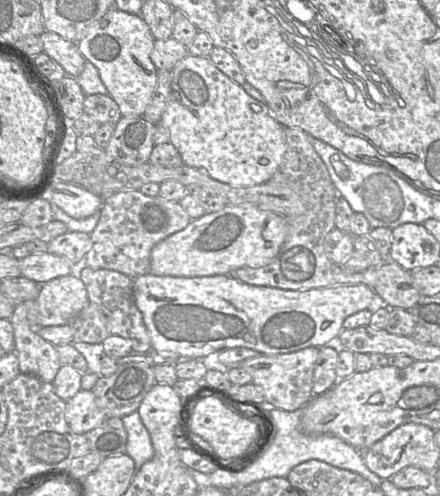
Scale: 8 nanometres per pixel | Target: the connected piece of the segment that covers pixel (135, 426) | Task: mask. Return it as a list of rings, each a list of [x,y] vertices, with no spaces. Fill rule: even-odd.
[[[138,411],[121,419],[128,435],[126,453],[134,460],[137,471],[154,455],[151,437]]]

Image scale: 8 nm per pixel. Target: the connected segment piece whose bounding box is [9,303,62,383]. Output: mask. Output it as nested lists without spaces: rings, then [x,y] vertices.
[[[24,303],[15,306],[9,320],[14,330],[14,352],[20,373],[34,375],[52,383],[62,365],[56,347],[30,326]]]

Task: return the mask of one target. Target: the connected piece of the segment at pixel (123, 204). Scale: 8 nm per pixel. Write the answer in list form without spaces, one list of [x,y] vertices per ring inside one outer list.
[[[129,190],[101,198],[100,218],[90,234],[91,248],[83,261],[83,265],[92,269],[114,270],[132,278],[150,274],[153,247],[191,222],[179,202],[166,200],[160,195],[151,197],[140,190]]]

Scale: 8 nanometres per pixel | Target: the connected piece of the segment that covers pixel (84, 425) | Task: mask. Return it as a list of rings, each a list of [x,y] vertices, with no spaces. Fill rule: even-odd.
[[[80,390],[66,401],[65,419],[76,434],[86,434],[107,418],[97,406],[97,398],[92,390]]]

